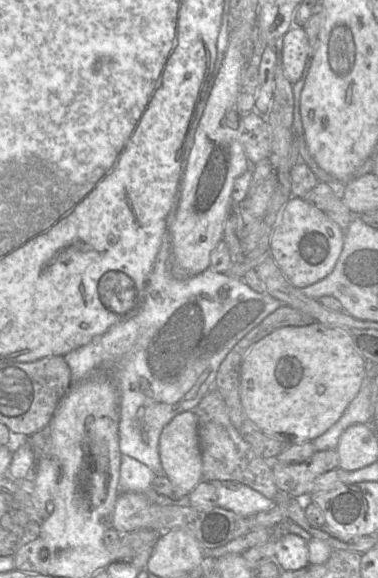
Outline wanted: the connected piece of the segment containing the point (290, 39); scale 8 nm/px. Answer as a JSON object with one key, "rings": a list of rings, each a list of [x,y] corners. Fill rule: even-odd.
{"rings":[[[292,26],[282,37],[283,67],[287,79],[295,84],[309,58],[310,43],[303,27]]]}

